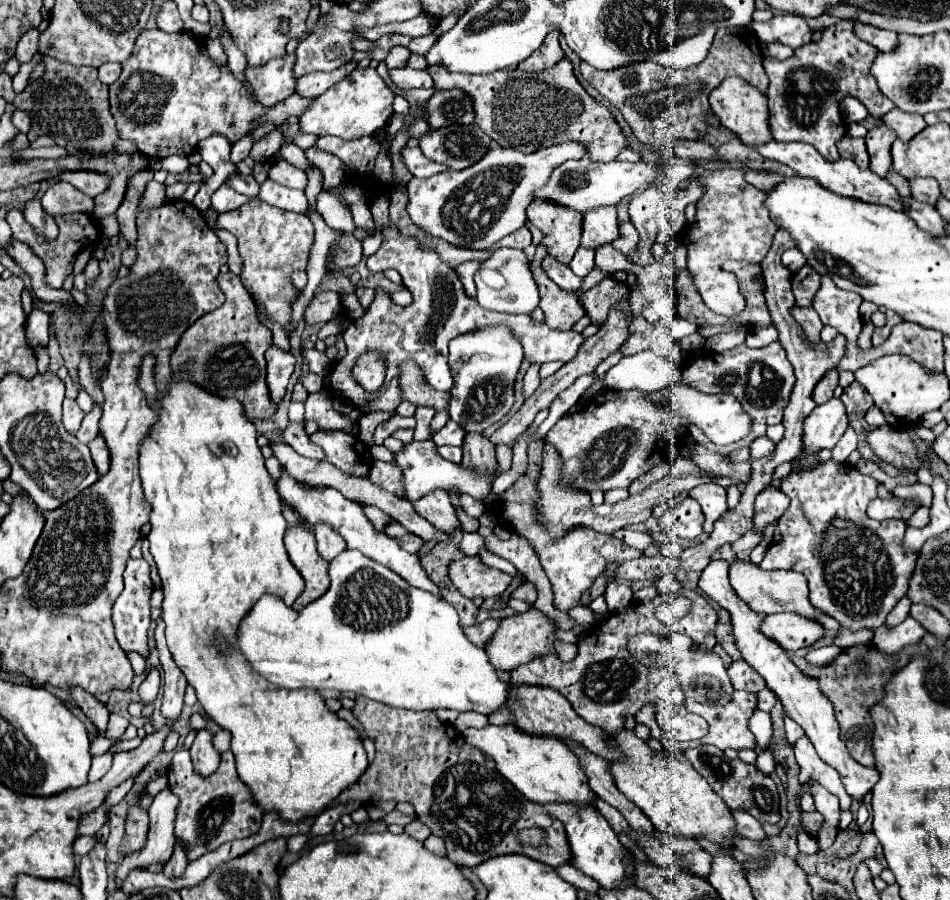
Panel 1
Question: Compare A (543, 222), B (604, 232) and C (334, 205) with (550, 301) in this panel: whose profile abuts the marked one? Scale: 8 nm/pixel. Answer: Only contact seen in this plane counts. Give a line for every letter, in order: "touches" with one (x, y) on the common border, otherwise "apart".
A: touches (545, 247)
B: apart
C: apart

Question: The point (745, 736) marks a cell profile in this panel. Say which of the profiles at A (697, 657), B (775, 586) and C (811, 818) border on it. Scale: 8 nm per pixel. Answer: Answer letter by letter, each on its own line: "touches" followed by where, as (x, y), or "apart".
A: touches (709, 704)
B: apart
C: apart

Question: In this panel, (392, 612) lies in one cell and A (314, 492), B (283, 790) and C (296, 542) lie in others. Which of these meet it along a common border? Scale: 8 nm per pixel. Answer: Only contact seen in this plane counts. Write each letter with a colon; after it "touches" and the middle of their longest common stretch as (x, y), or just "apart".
A: touches (393, 571)
B: touches (242, 654)
C: touches (320, 595)

